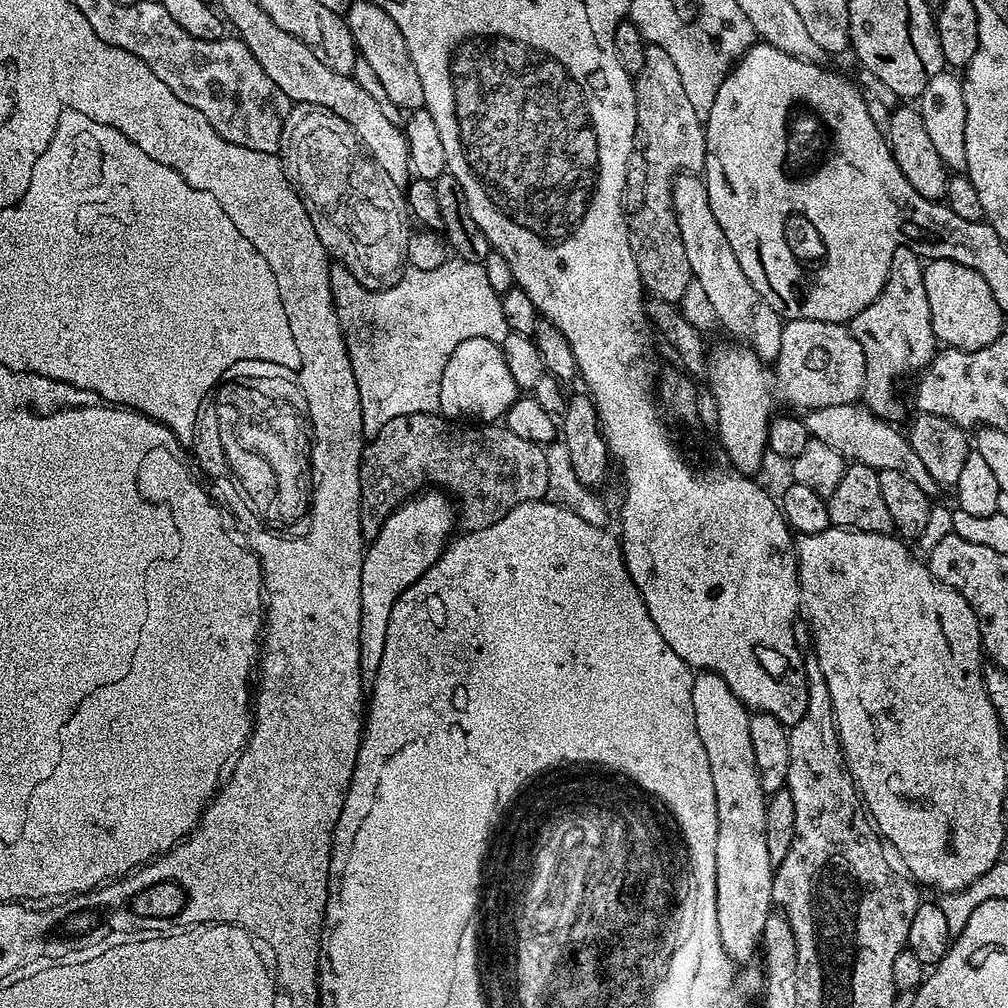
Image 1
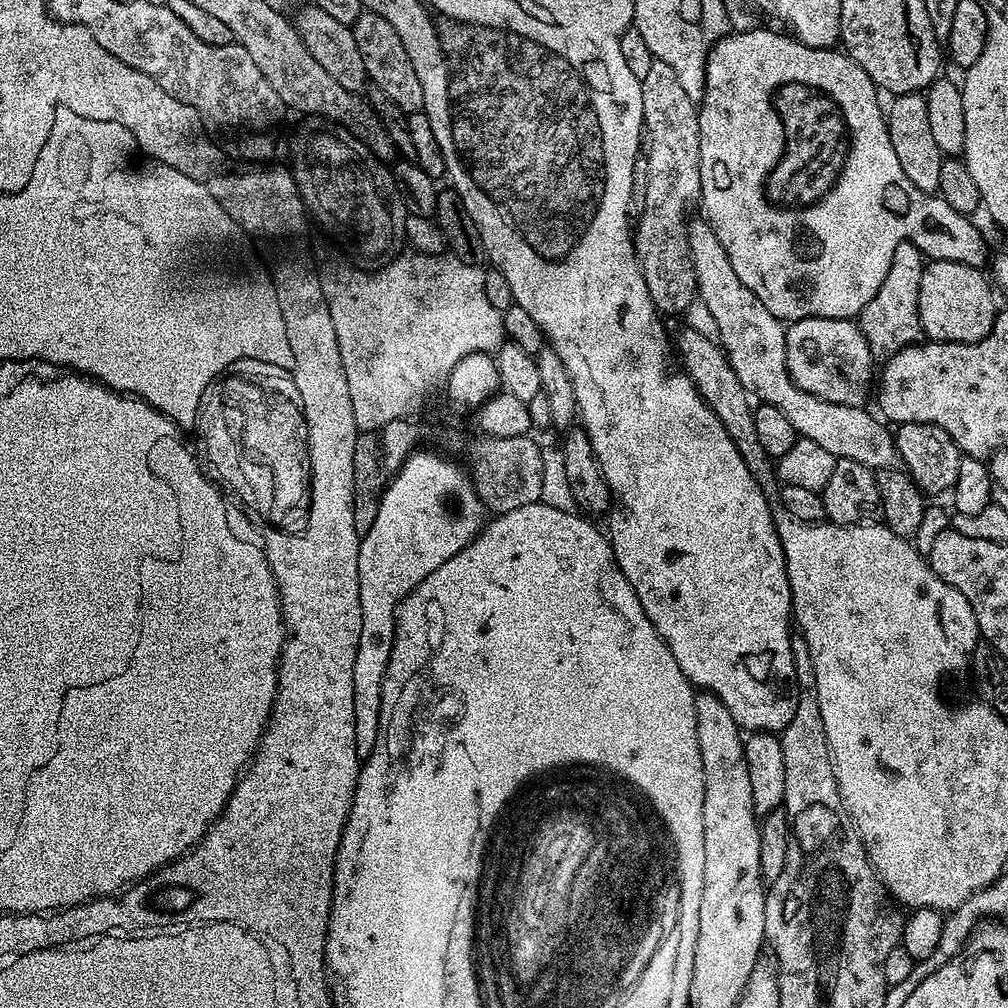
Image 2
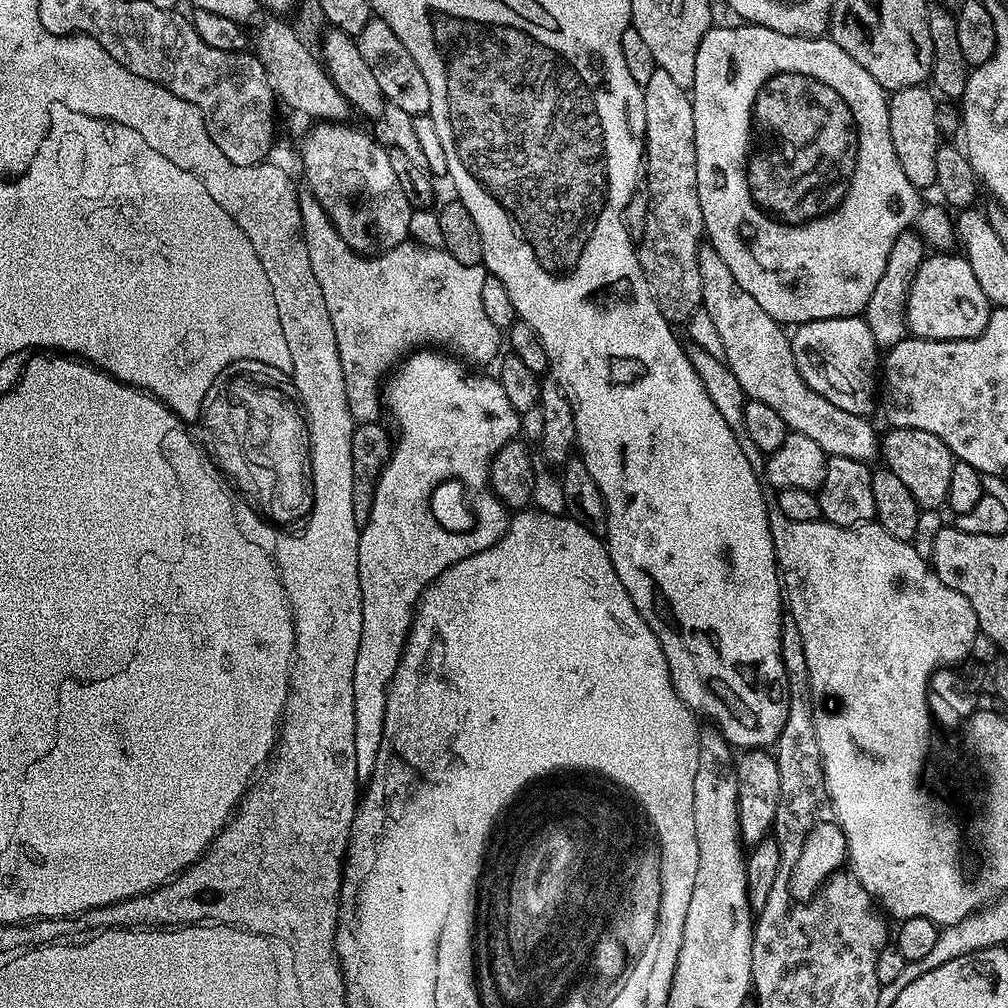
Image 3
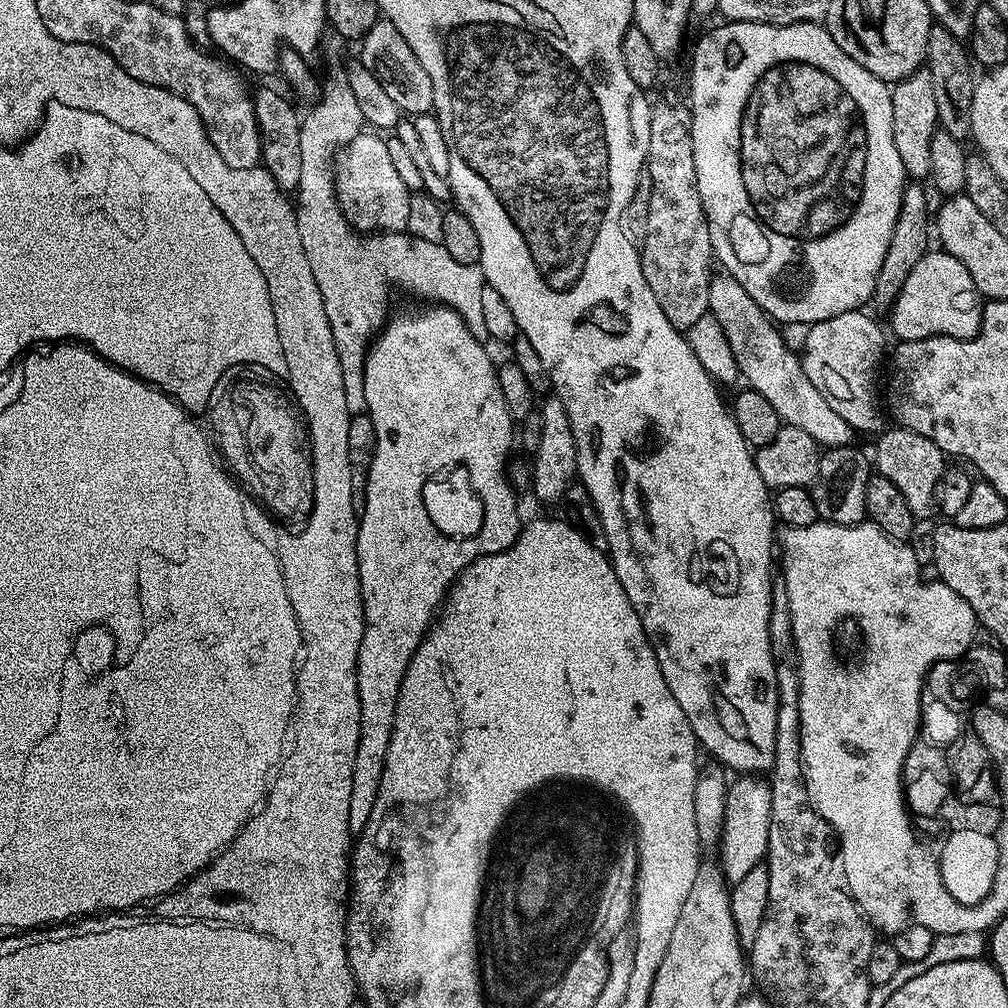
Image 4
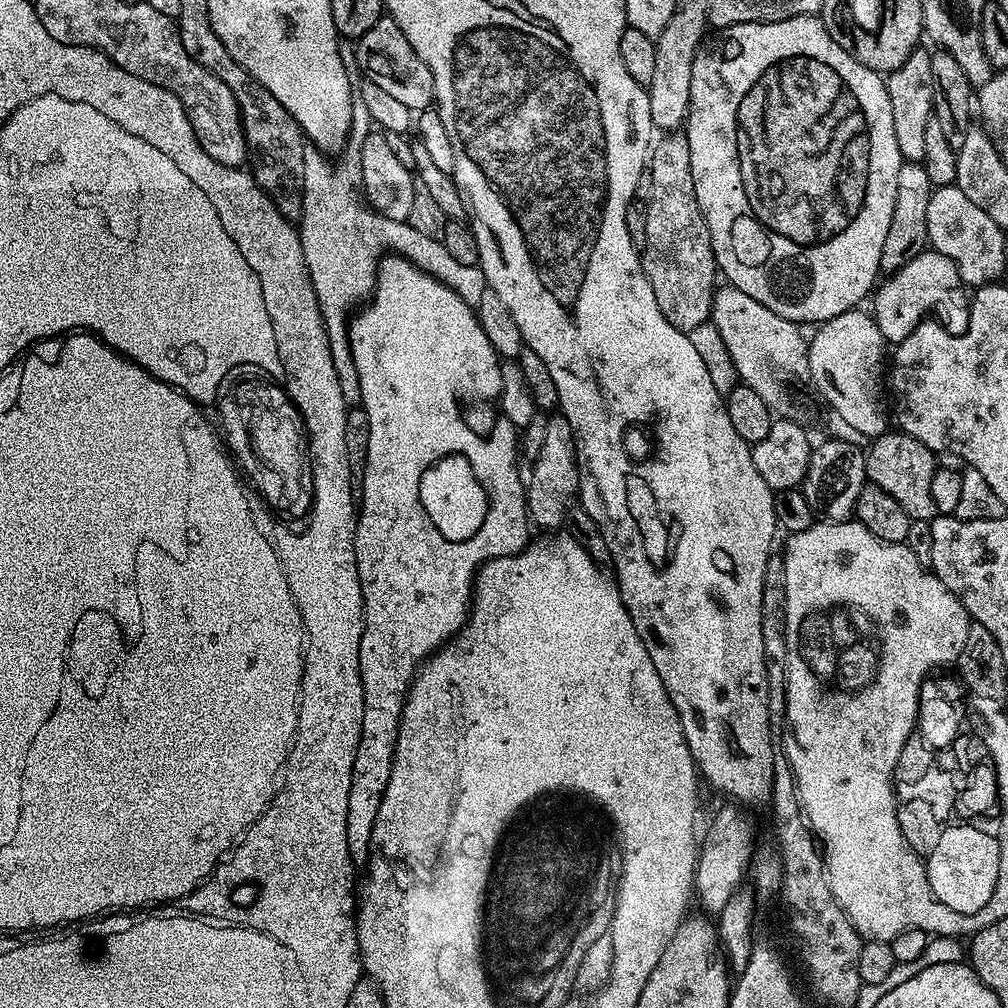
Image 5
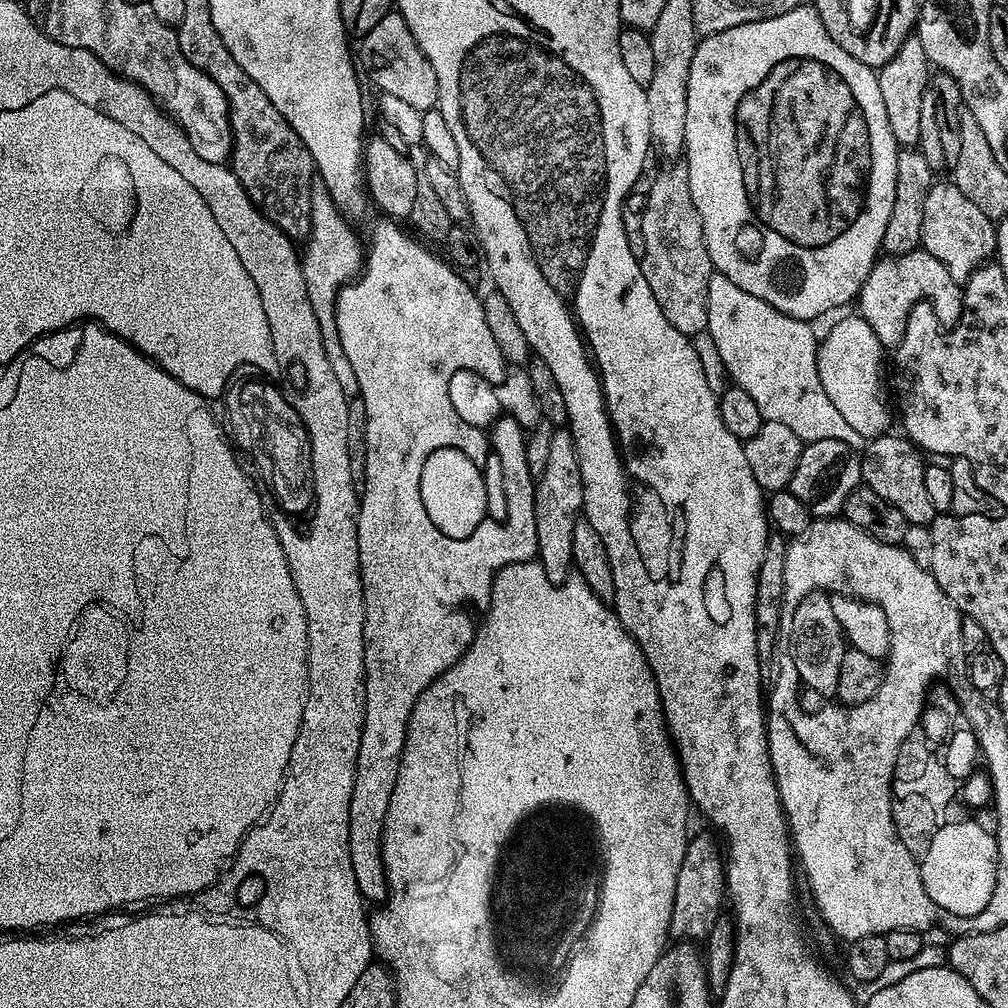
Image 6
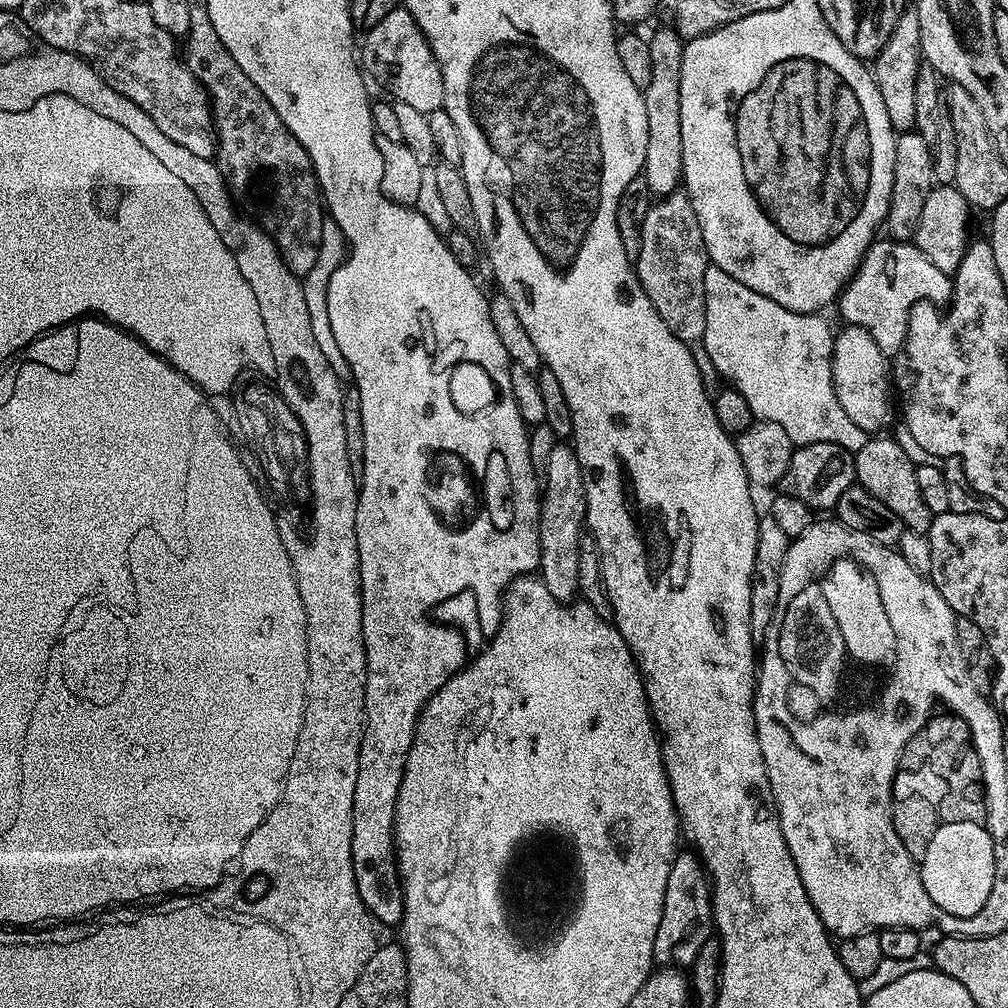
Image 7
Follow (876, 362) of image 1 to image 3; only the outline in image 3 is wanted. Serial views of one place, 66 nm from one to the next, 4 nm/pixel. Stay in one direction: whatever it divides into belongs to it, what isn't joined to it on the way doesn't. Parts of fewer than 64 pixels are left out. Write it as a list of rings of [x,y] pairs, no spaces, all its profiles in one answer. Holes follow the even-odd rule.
[[[915,230],[898,234],[898,238],[892,240],[890,258],[886,258],[886,270],[882,270],[882,278],[878,278],[878,286],[874,286],[874,294],[870,294],[870,302],[862,313],[864,323],[881,349],[893,348],[909,335],[906,315],[908,288],[914,282],[914,274],[918,274],[918,266],[922,266],[925,255],[924,239]]]

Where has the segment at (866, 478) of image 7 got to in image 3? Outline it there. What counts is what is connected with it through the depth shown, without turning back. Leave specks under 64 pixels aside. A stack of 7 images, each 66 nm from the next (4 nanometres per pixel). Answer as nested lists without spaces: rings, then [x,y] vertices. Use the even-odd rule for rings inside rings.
[[[892,428],[882,436],[882,460],[898,479],[906,485],[906,490],[914,494],[914,502],[922,510],[936,510],[947,501],[950,490],[950,470],[954,457],[946,442],[927,430],[913,428]]]

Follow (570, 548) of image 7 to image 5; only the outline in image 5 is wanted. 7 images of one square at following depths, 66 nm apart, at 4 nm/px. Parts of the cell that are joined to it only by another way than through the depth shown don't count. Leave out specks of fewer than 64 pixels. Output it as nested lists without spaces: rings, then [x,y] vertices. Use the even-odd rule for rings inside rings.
[[[562,414],[548,416],[546,435],[543,438],[542,450],[536,460],[531,461],[532,477],[526,480],[528,493],[528,519],[540,528],[556,530],[568,518],[568,509],[573,507],[580,490],[580,471],[576,461],[576,435],[570,422]]]

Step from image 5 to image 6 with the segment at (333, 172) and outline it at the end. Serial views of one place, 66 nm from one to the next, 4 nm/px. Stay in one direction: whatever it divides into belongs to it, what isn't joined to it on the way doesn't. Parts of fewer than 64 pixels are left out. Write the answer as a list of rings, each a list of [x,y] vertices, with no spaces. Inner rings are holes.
[[[313,183],[310,194],[310,234],[306,247],[302,252],[304,277],[306,278],[306,294],[310,294],[310,306],[314,309],[314,318],[318,318],[318,330],[322,330],[322,346],[326,350],[326,358],[330,358],[330,367],[338,377],[338,386],[342,386],[345,396],[356,398],[360,395],[358,377],[342,351],[342,338],[338,338],[338,322],[336,321],[336,295],[346,284],[351,284],[360,275],[366,255],[365,245],[360,244],[356,232],[348,224],[340,208],[332,200],[323,184]]]

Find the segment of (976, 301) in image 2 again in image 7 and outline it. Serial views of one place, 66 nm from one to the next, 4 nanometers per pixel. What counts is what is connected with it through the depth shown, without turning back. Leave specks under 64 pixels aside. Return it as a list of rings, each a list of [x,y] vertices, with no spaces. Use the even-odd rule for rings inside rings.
[[[877,238],[872,241],[866,254],[860,259],[860,265],[856,267],[852,279],[844,285],[844,290],[838,297],[838,305],[840,304],[840,316],[844,319],[845,325],[853,324],[866,330],[870,334],[870,338],[874,338],[874,342],[878,342],[878,346],[885,356],[892,358],[904,347],[908,319],[914,302],[930,300],[937,306],[944,306],[951,301],[951,298],[952,276],[938,270],[938,266],[934,266],[934,262],[930,262],[930,258],[926,258],[926,254],[922,254],[922,250],[918,250],[915,242]]]

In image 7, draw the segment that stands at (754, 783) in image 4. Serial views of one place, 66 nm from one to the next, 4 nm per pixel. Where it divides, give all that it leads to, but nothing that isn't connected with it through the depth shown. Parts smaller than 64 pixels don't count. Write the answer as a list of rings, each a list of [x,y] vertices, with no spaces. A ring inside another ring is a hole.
[[[691,850],[681,851],[670,866],[670,878],[666,878],[666,898],[662,902],[658,932],[654,934],[652,959],[660,966],[691,966],[696,960],[696,952],[702,950],[713,932],[710,881],[700,857]]]

